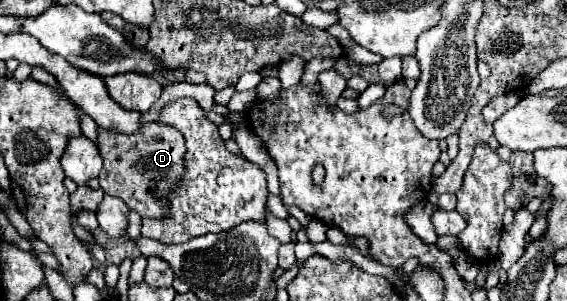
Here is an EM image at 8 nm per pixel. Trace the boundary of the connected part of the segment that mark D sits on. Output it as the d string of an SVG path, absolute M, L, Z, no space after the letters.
M144 124L136 134L120 134L100 128L98 132L98 150L104 160L100 172L100 188L108 196L126 200L134 212L142 218L166 218L170 214L170 192L184 176L184 158L186 142L182 132L160 124Z

